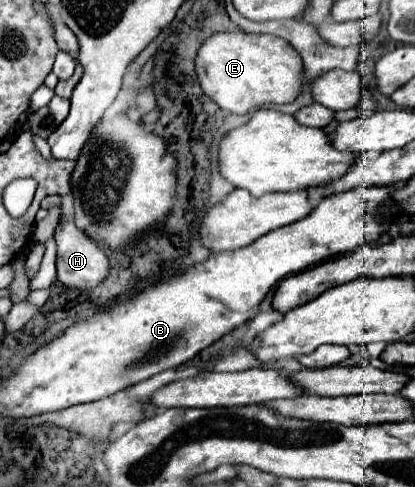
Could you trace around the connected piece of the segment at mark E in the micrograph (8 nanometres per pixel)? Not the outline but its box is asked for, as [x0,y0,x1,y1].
[197,33,301,115]

